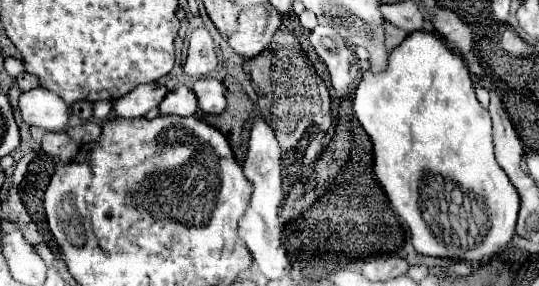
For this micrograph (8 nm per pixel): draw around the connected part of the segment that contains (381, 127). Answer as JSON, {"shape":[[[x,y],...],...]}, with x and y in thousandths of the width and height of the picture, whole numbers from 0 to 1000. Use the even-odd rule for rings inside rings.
{"shape":[[[763,115],[722,192],[722,234],[711,255],[677,255],[659,311],[655,381],[692,500],[692,605],[729,738],[751,766],[763,850],[788,850],[788,892],[892,920],[948,843],[963,682],[918,563],[907,388],[889,367],[859,206],[840,192],[803,115]],[[781,633],[788,633],[788,766],[777,717]]]}

